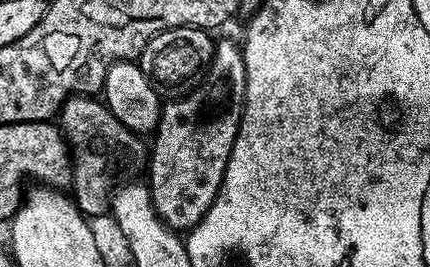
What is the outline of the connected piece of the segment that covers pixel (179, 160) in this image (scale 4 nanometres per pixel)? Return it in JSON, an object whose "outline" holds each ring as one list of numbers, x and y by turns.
{"outline":[[219,40,208,72,194,87,187,97,163,104,158,127,152,134,154,146,151,144,148,149,148,184,154,210,175,231,189,231,198,225,222,186,232,143,242,122,242,106,246,103,246,64,241,48]]}

